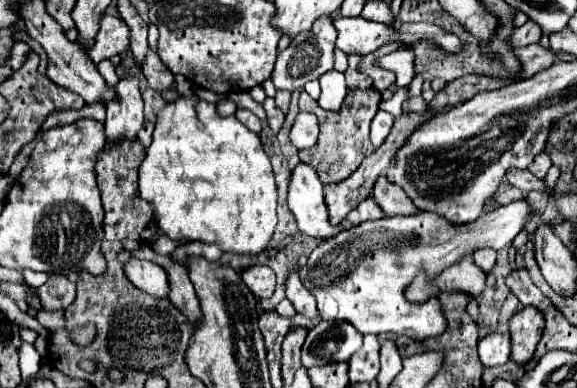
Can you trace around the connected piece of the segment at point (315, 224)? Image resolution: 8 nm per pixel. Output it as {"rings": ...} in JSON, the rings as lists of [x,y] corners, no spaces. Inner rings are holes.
{"rings":[[[299,163],[289,175],[289,211],[297,219],[301,233],[311,237],[333,237],[341,227],[331,227],[327,221],[327,207],[323,201],[323,183],[315,169],[307,163]]]}

